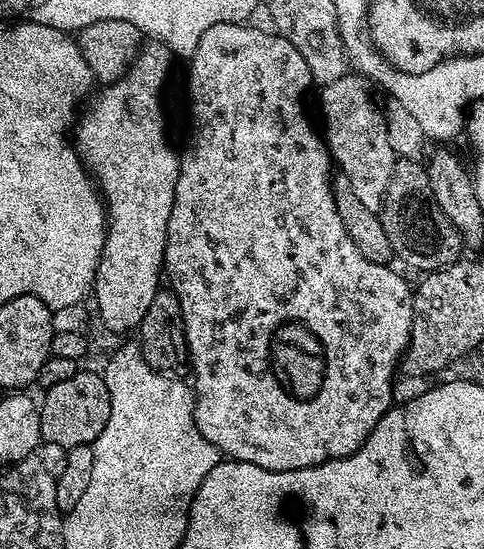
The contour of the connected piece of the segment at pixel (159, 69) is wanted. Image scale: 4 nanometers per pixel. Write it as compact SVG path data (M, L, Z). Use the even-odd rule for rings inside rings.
M143 46L134 56L125 76L116 85L101 88L98 100L90 107L86 119L76 123L76 150L83 165L90 172L106 204L106 240L96 269L92 300L98 306L98 315L106 327L122 331L125 327L137 329L152 297L160 289L160 265L165 264L166 217L172 213L174 181L176 178L176 147L166 143L166 123L158 119L158 87L166 83L165 46Z

